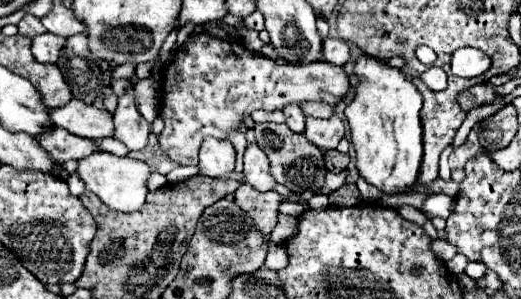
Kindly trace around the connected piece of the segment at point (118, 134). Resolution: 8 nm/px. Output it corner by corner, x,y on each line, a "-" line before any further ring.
133,86
127,88
123,96
119,96
119,106
113,114
113,122
115,138
121,140
129,150
143,150
147,146
147,124
137,108

